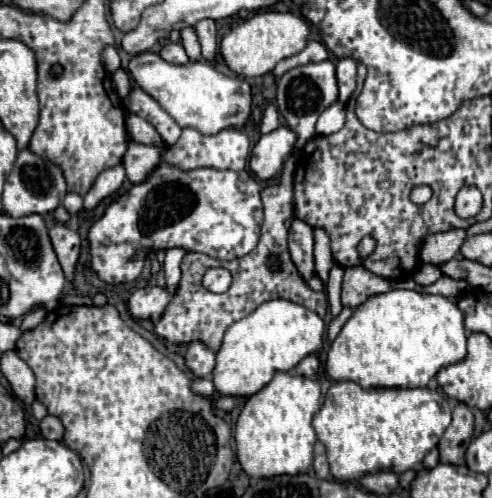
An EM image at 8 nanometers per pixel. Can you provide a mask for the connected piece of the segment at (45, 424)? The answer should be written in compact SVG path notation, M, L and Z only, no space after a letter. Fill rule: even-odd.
M46 415L40 421L40 433L42 433L44 439L58 439L60 441L62 435L64 435L64 425L54 415Z

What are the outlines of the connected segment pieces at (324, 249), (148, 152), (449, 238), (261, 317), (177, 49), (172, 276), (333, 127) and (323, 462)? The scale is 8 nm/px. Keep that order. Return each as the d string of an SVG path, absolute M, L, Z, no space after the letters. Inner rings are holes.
M314 229L314 259L316 259L316 275L326 283L328 273L334 265L332 253L330 253L330 239L324 233L324 229Z
M130 141L130 147L124 155L124 169L126 169L126 177L130 179L130 183L138 185L144 183L152 171L158 169L160 165L160 155L162 155L164 147L152 147L152 145L138 145L134 141Z
M446 231L440 235L432 235L428 243L424 243L424 251L420 251L422 263L442 265L456 257L456 251L466 239L466 231Z
M286 299L266 301L256 311L228 327L222 347L216 353L216 371L212 373L214 387L222 395L250 397L262 391L276 371L286 373L304 357L318 353L322 349L324 335L326 325L318 313Z
M168 43L162 47L162 51L158 53L162 59L166 59L168 63L178 63L178 65L184 65L184 63L190 63L184 47L180 43Z
M172 247L166 251L166 259L164 259L164 273L166 273L166 285L168 291L176 291L178 281L180 281L180 261L184 257L184 249L180 247Z
M340 101L332 103L318 119L316 123L316 133L318 135L330 135L338 129L344 127L344 121L346 121L346 115L344 115L344 105Z
M316 443L316 447L314 447L314 471L316 471L318 479L330 479L326 449L322 443Z

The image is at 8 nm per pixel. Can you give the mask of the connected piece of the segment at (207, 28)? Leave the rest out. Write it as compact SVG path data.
M202 19L200 23L194 25L200 45L202 45L202 57L214 65L216 63L216 51L218 51L218 43L216 43L216 23L212 19Z

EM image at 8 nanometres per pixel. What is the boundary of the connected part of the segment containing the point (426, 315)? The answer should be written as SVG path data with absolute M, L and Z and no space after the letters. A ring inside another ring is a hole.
M390 289L354 309L330 345L326 371L334 381L354 381L364 389L426 387L440 369L462 361L466 353L464 315L452 299Z

